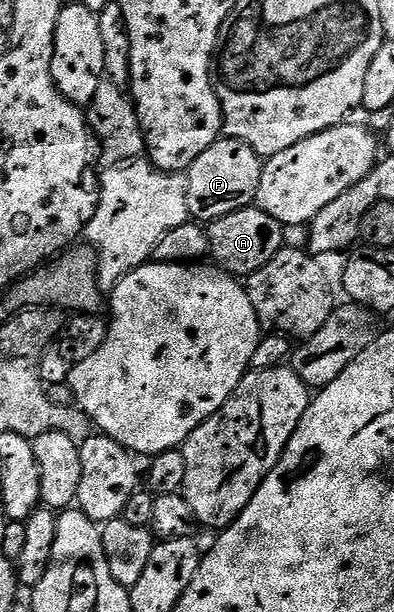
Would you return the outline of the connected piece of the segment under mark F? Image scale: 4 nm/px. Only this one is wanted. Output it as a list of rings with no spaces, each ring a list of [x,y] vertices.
[[[228,136],[218,138],[187,171],[187,204],[190,219],[208,224],[231,212],[254,205],[259,192],[262,165],[261,155],[255,152],[255,148],[251,148],[251,144]]]

